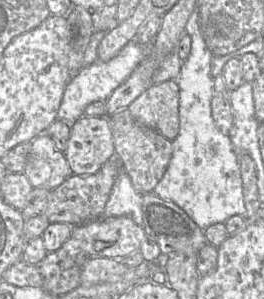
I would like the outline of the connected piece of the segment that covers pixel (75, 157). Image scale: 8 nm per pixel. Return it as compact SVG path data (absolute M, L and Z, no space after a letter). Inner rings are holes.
M82 116L71 124L64 152L73 174L91 175L115 157L108 116Z

